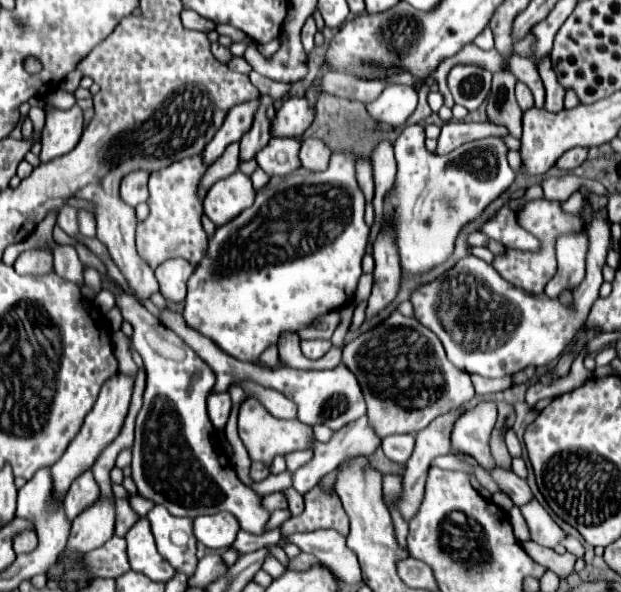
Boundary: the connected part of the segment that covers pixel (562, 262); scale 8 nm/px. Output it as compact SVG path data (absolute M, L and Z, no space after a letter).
M585 229L557 237L555 251L559 269L557 275L545 287L545 293L549 297L557 297L563 289L575 289L575 285L583 281L587 249L589 249L589 237Z

